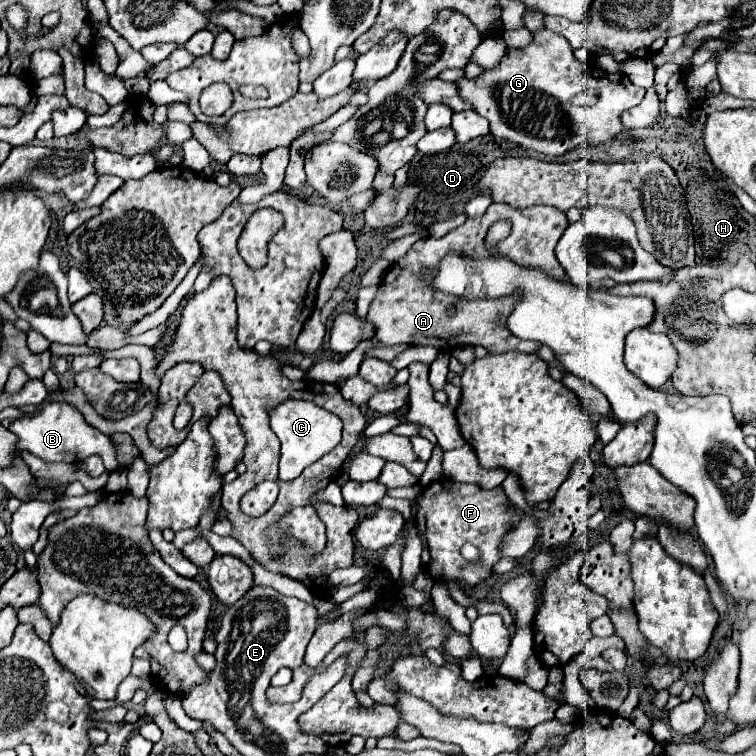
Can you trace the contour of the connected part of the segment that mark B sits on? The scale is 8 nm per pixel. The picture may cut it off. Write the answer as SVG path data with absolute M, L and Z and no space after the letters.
M51 402L43 406L39 412L31 416L23 416L11 422L9 430L19 436L17 448L31 452L33 456L39 456L45 462L81 462L93 454L103 458L103 464L109 472L119 468L119 462L115 458L115 450L111 448L111 438L97 428L89 426L81 412L65 402Z

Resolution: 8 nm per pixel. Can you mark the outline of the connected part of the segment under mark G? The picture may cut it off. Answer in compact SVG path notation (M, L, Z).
M541 28L533 32L533 42L529 46L507 48L505 56L493 70L483 70L473 80L463 76L455 84L461 98L467 100L477 114L489 120L493 136L549 156L561 156L583 142L611 142L625 130L619 114L637 106L645 96L645 90L635 86L627 76L599 70L597 104L585 108L569 104L569 98L589 88L589 82L591 72L587 70L587 64L575 60L569 42L563 36Z

